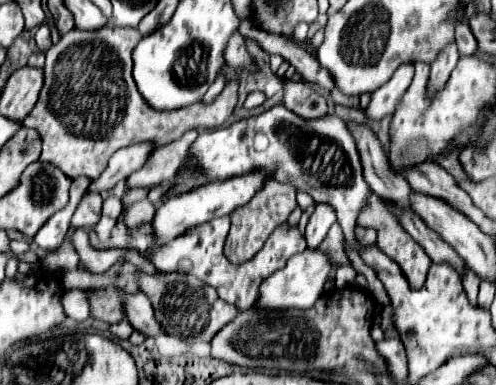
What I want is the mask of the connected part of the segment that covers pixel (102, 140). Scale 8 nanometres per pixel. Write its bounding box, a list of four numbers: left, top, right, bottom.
[23,25,239,179]

